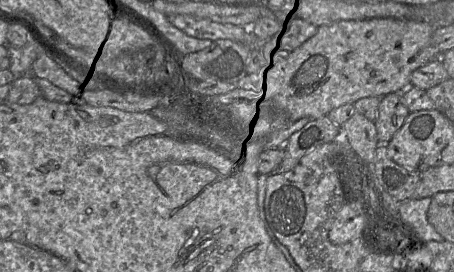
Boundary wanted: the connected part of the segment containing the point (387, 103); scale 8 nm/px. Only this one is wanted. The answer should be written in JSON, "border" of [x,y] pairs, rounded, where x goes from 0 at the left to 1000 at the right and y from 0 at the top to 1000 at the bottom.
{"border":[[[859,342],[841,360],[824,445],[835,529],[852,529],[885,467],[901,423],[888,379],[885,342]]]}

